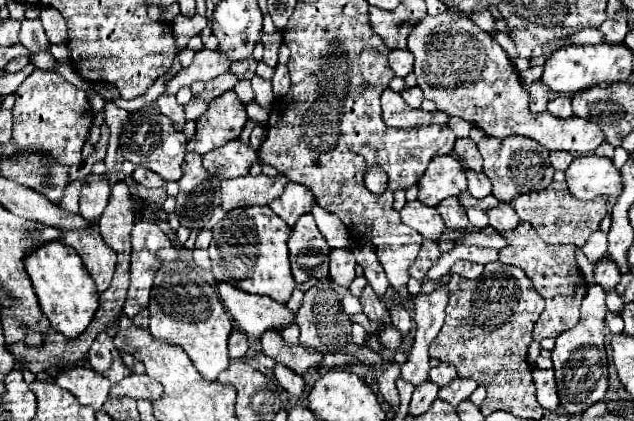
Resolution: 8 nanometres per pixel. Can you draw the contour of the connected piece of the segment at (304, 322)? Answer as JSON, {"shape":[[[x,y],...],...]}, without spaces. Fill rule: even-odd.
{"shape":[[[361,276],[361,278],[355,278],[349,288],[339,288],[337,284],[333,286],[331,280],[327,278],[327,280],[317,282],[317,286],[313,286],[311,290],[307,290],[305,298],[303,298],[303,306],[297,312],[299,328],[301,328],[301,338],[299,338],[301,342],[299,344],[303,344],[305,348],[313,348],[321,354],[355,354],[355,356],[359,356],[363,346],[357,346],[351,340],[351,322],[349,322],[349,316],[343,312],[341,300],[343,300],[345,292],[361,294],[365,284],[367,284],[367,280]]]}

